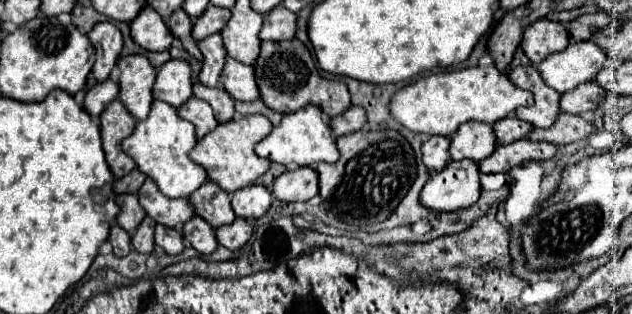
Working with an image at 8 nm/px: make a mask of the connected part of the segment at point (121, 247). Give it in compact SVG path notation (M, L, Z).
M111 225L107 241L111 243L113 255L117 255L117 257L125 257L131 251L131 237L127 231L119 229L119 225Z

